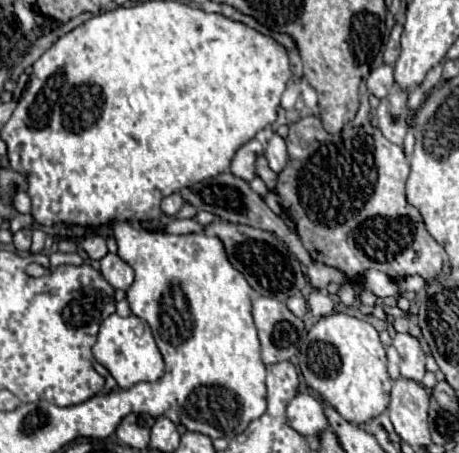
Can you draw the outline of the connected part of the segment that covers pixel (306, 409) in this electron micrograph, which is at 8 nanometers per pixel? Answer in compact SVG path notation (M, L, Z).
M299 393L289 401L287 423L301 435L319 435L327 429L323 405L309 393Z

